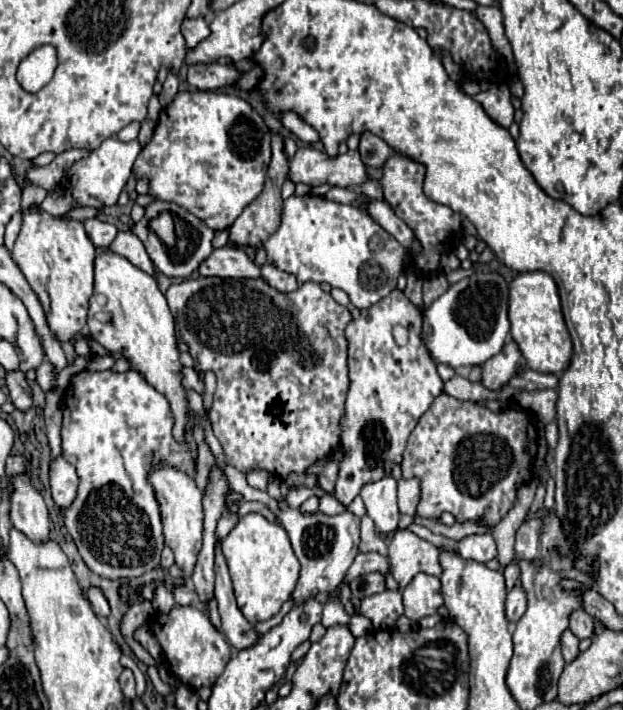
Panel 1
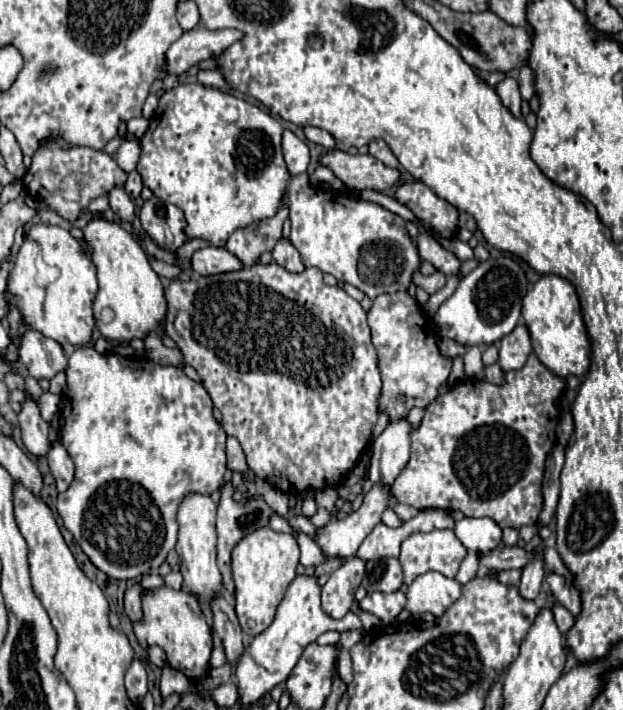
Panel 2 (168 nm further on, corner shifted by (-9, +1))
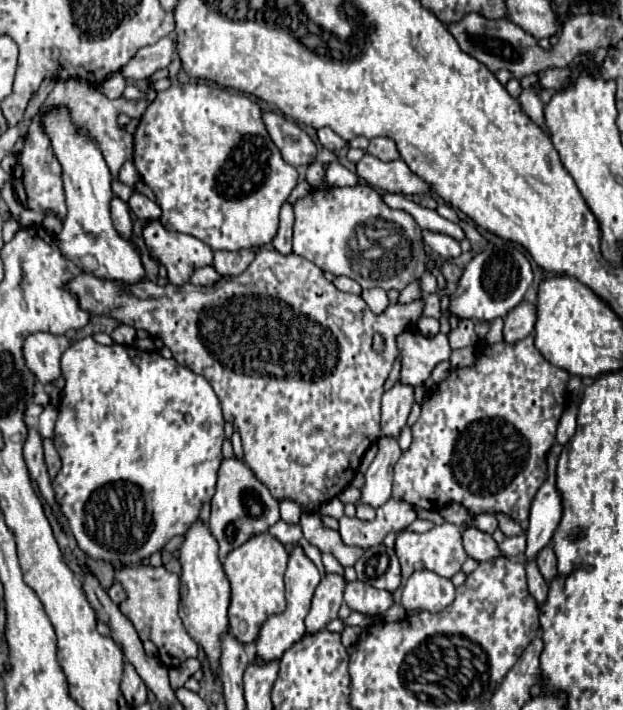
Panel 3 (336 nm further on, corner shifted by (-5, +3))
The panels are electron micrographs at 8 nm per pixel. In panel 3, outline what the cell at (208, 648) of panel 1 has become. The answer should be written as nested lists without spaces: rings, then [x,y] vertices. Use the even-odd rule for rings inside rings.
[[[114,565],[114,569],[116,569],[116,581],[122,583],[126,591],[126,599],[120,603],[120,611],[132,621],[142,641],[152,641],[158,647],[158,659],[166,667],[178,667],[182,661],[196,657],[198,645],[186,633],[178,617],[180,577],[176,573],[166,571],[164,567],[150,567],[150,565],[138,565],[138,567]]]

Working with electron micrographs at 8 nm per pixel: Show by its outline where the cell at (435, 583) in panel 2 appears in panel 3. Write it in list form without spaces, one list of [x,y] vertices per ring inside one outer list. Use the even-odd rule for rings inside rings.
[[[414,571],[402,589],[402,607],[406,611],[442,611],[454,601],[454,585],[450,579],[434,571]]]

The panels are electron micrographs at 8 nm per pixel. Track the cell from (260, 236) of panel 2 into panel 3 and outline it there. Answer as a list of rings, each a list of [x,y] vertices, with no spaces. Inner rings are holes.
[[[244,249],[244,251],[216,251],[212,267],[222,277],[236,277],[240,275],[256,257],[256,249]]]

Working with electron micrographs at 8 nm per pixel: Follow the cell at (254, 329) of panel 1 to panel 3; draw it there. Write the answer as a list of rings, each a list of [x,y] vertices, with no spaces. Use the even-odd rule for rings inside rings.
[[[274,249],[258,251],[254,261],[248,265],[248,269],[242,275],[222,277],[222,281],[218,281],[216,285],[210,285],[210,287],[196,287],[192,283],[186,283],[186,285],[170,285],[168,283],[166,287],[160,287],[160,285],[146,281],[146,279],[138,281],[134,285],[126,285],[122,281],[98,279],[92,273],[80,273],[74,279],[70,279],[70,283],[66,283],[66,291],[76,295],[78,305],[84,311],[88,311],[90,315],[106,315],[106,317],[112,317],[118,323],[126,323],[134,329],[144,329],[152,337],[160,337],[180,365],[202,375],[212,385],[214,393],[218,395],[222,411],[224,411],[224,419],[230,421],[234,425],[234,429],[240,433],[242,447],[244,447],[244,461],[252,467],[256,477],[270,489],[270,493],[274,495],[276,501],[294,501],[306,513],[312,513],[322,503],[338,497],[352,483],[364,451],[380,437],[380,397],[384,393],[384,383],[392,371],[394,359],[398,357],[396,337],[408,327],[412,317],[422,315],[422,299],[412,301],[410,305],[398,305],[398,303],[388,305],[386,311],[374,315],[360,295],[352,295],[352,293],[344,293],[344,291],[336,289],[334,283],[330,283],[324,277],[324,273],[314,263],[310,263],[308,259],[302,259],[300,255],[294,255],[294,253],[278,255],[278,251],[274,251]],[[374,333],[380,333],[386,341],[386,349],[380,353],[376,353],[372,349],[372,335]]]

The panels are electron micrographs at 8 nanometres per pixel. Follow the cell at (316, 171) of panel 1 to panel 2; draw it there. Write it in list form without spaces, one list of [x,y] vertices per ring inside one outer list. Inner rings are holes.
[[[344,151],[324,153],[320,165],[328,167],[346,187],[364,191],[376,189],[384,191],[400,181],[400,171],[382,165],[378,159],[370,155],[350,155]]]

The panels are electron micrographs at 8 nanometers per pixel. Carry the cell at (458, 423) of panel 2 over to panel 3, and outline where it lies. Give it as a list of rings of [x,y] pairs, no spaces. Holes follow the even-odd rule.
[[[528,335],[526,339],[510,345],[506,341],[500,341],[500,343],[482,343],[478,341],[476,345],[476,363],[472,367],[464,367],[464,369],[450,369],[448,377],[426,397],[426,401],[422,403],[422,415],[420,419],[412,425],[412,445],[402,451],[402,457],[398,459],[398,463],[394,465],[394,481],[392,481],[392,497],[394,499],[402,499],[410,505],[414,505],[416,509],[430,509],[430,511],[440,511],[444,505],[448,503],[460,503],[464,505],[472,515],[478,515],[478,513],[506,513],[506,515],[512,515],[514,521],[518,523],[526,523],[528,521],[528,515],[530,515],[530,505],[532,505],[532,499],[538,491],[538,487],[544,483],[546,479],[546,471],[548,471],[548,465],[546,465],[546,453],[548,449],[554,445],[556,441],[556,427],[558,427],[558,421],[560,421],[560,415],[565,409],[565,403],[567,403],[566,385],[570,379],[570,373],[560,369],[560,367],[554,367],[552,363],[548,363],[542,353],[534,347],[534,335]]]

